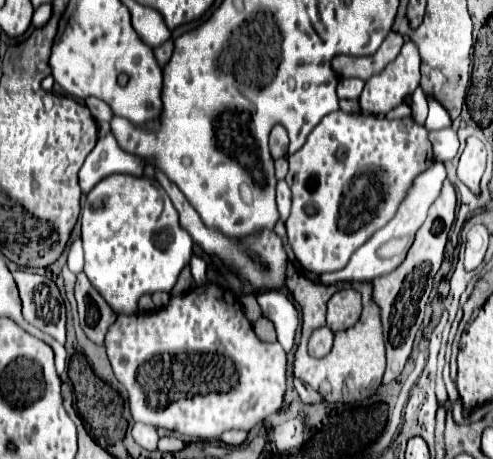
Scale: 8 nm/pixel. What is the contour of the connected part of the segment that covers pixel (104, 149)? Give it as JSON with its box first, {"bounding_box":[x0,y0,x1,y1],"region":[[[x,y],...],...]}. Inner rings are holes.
{"bounding_box":[79,132,147,194],"region":[[[109,132],[103,138],[99,138],[97,146],[89,152],[85,164],[79,170],[79,186],[83,194],[87,194],[99,180],[111,176],[111,174],[131,174],[141,176],[147,162],[137,156],[125,152],[115,136]]]}

